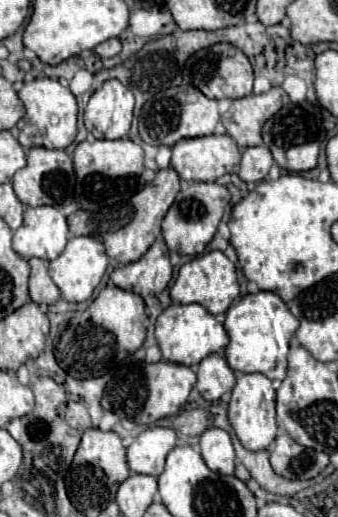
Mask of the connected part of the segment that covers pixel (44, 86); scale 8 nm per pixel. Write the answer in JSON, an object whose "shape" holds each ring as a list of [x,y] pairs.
{"shape":[[[36,78],[32,82],[24,82],[24,86],[18,92],[18,98],[22,100],[22,104],[26,108],[24,118],[16,124],[20,130],[18,140],[20,140],[22,148],[34,148],[34,146],[66,148],[74,142],[76,132],[78,132],[76,130],[76,116],[78,116],[76,98],[58,80]]]}

